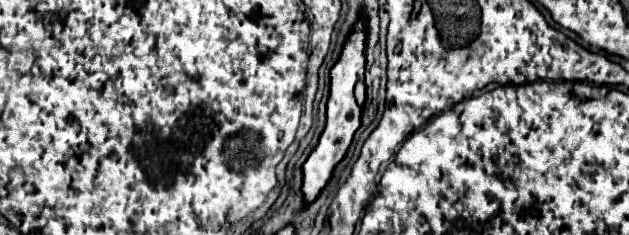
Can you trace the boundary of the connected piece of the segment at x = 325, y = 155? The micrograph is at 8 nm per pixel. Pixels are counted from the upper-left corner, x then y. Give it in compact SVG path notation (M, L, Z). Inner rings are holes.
M360 20L344 50L342 50L342 56L340 60L332 66L330 70L330 78L332 78L332 84L330 84L330 98L327 101L326 110L326 128L320 136L320 142L318 146L312 150L308 156L308 160L304 162L302 166L302 172L304 172L304 184L302 184L302 196L304 196L304 202L310 204L314 202L320 192L324 190L324 186L328 184L328 180L332 178L332 172L336 168L336 164L340 162L348 151L348 146L356 134L356 130L360 128L360 106L356 104L356 98L354 98L354 88L356 88L356 82L358 80L364 80L364 42L366 42L366 26L364 26L364 20Z

